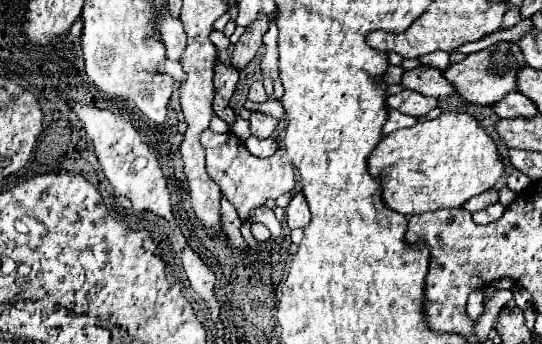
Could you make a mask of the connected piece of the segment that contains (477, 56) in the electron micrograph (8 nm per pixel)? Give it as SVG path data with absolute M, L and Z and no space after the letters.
M500 41L482 51L470 53L462 63L452 63L444 75L456 85L456 91L478 105L496 105L510 91L518 91L518 71L526 65L520 47L514 41Z

